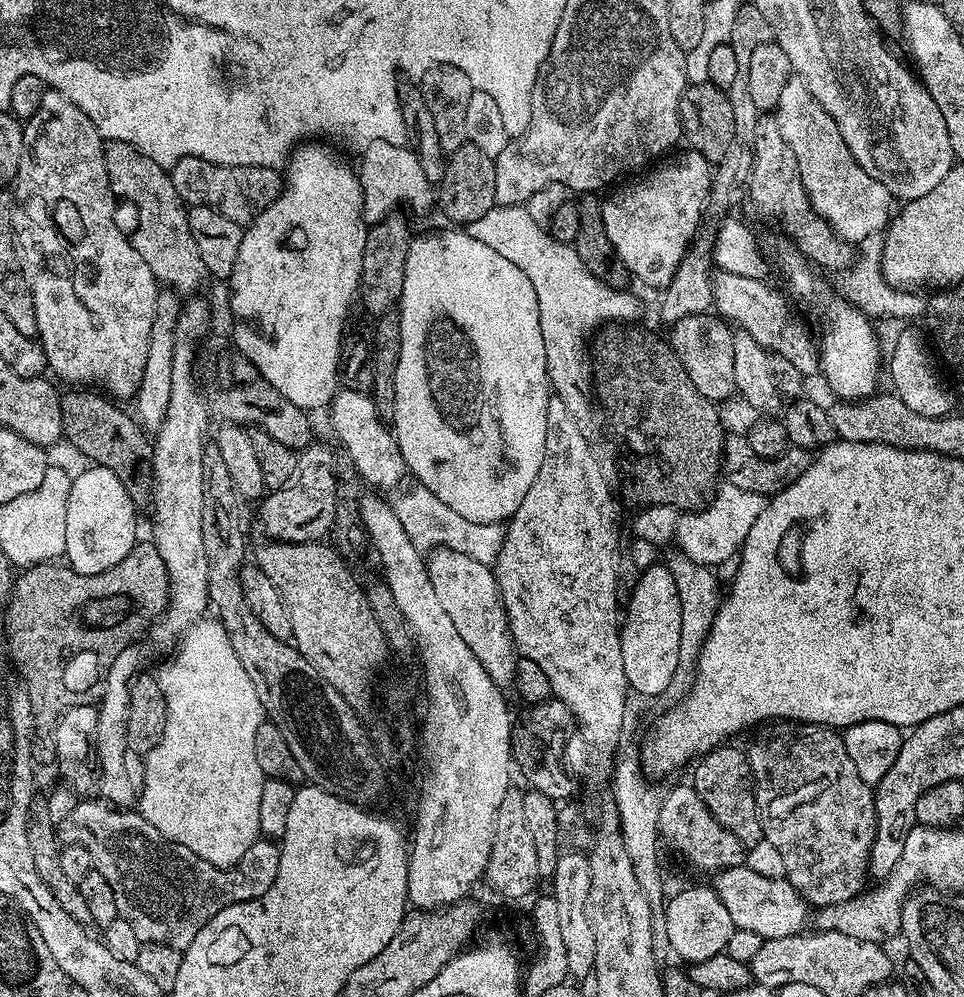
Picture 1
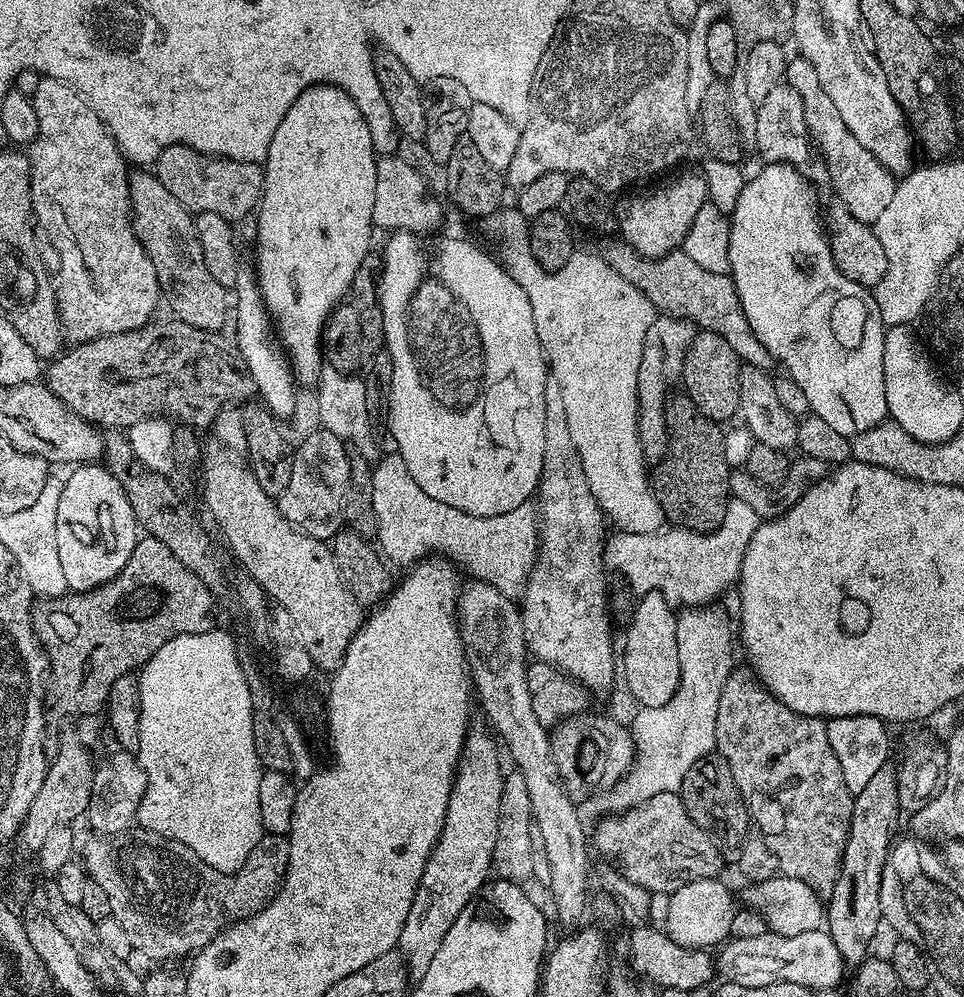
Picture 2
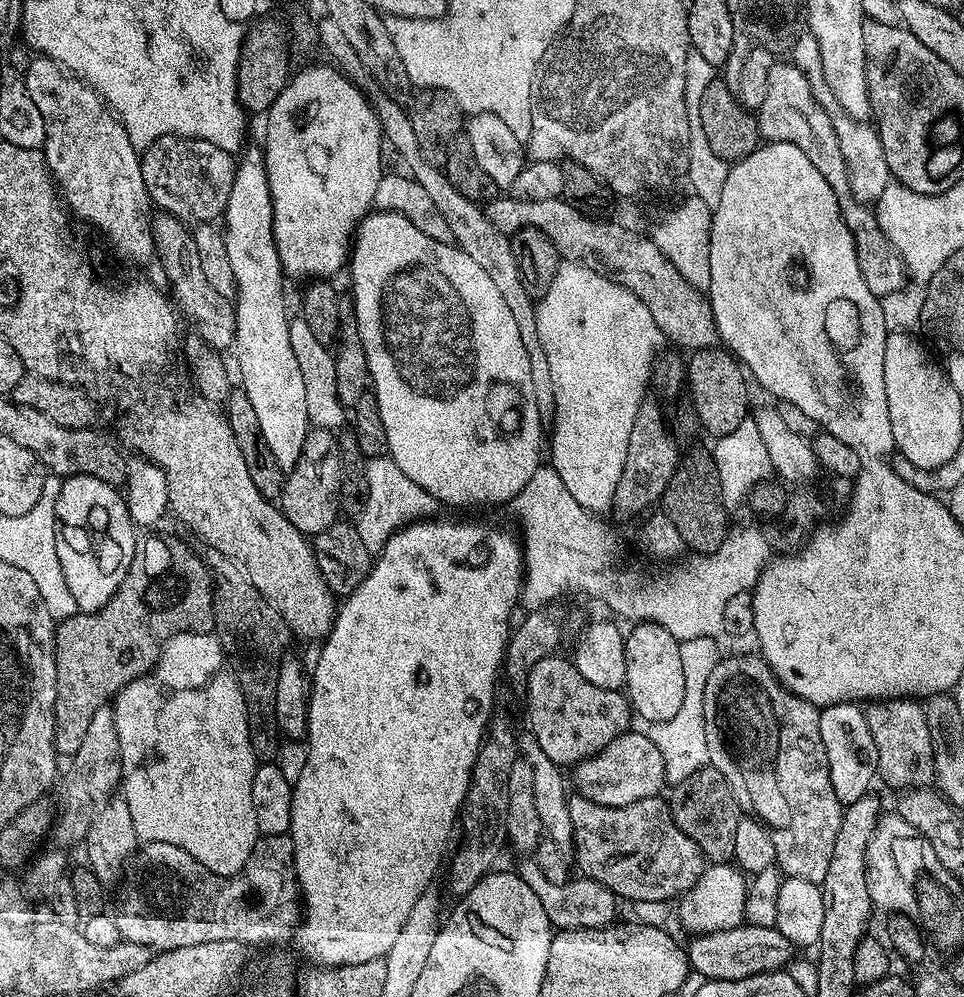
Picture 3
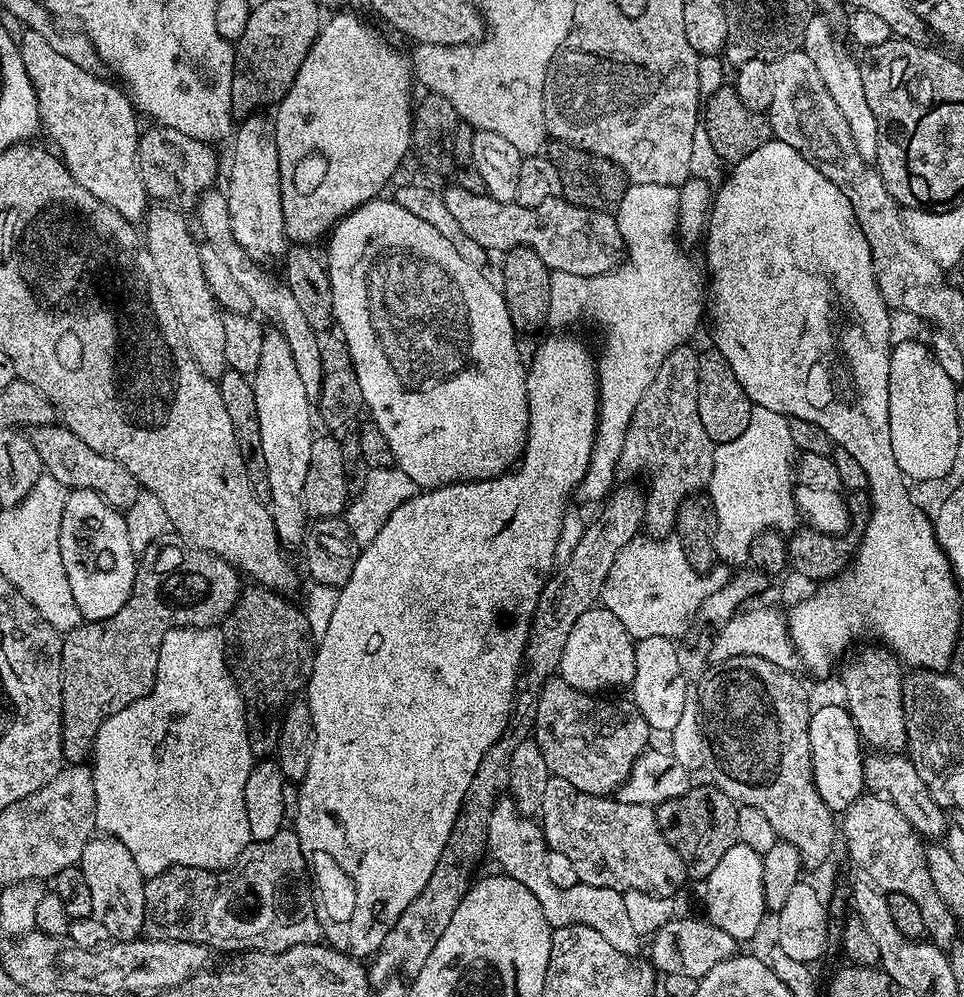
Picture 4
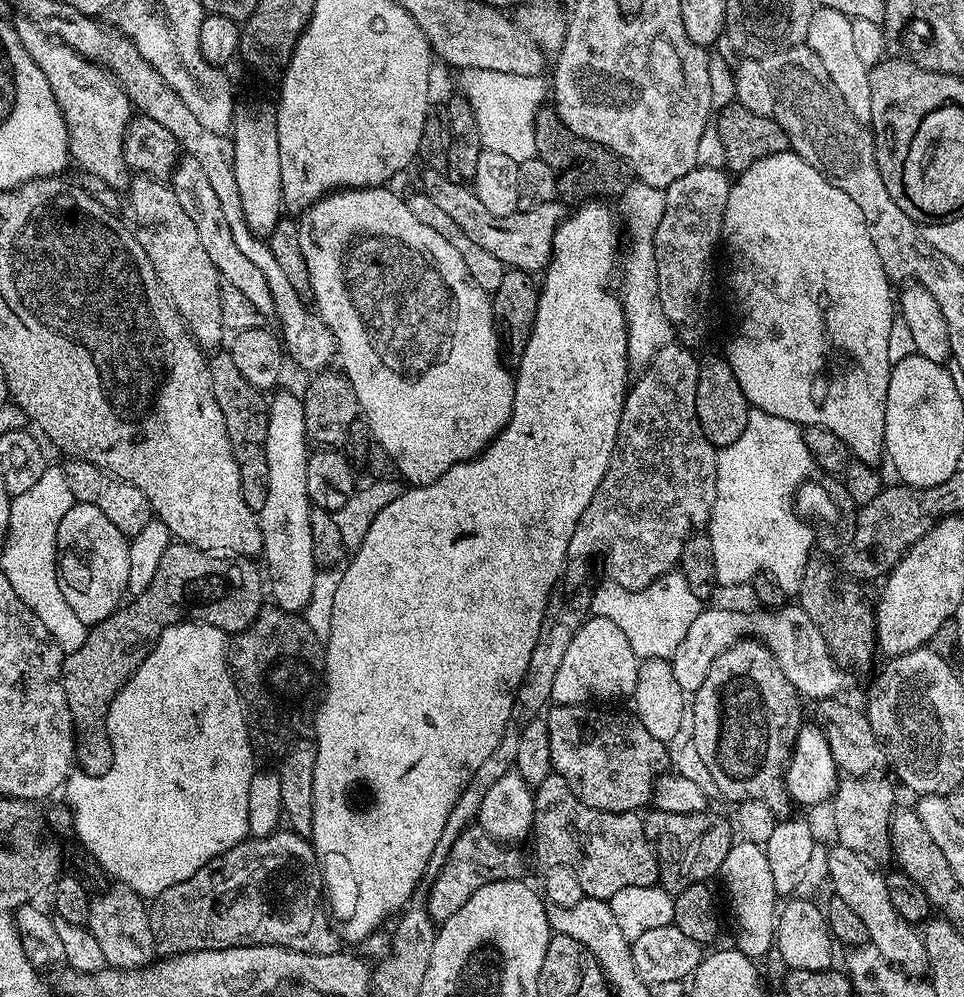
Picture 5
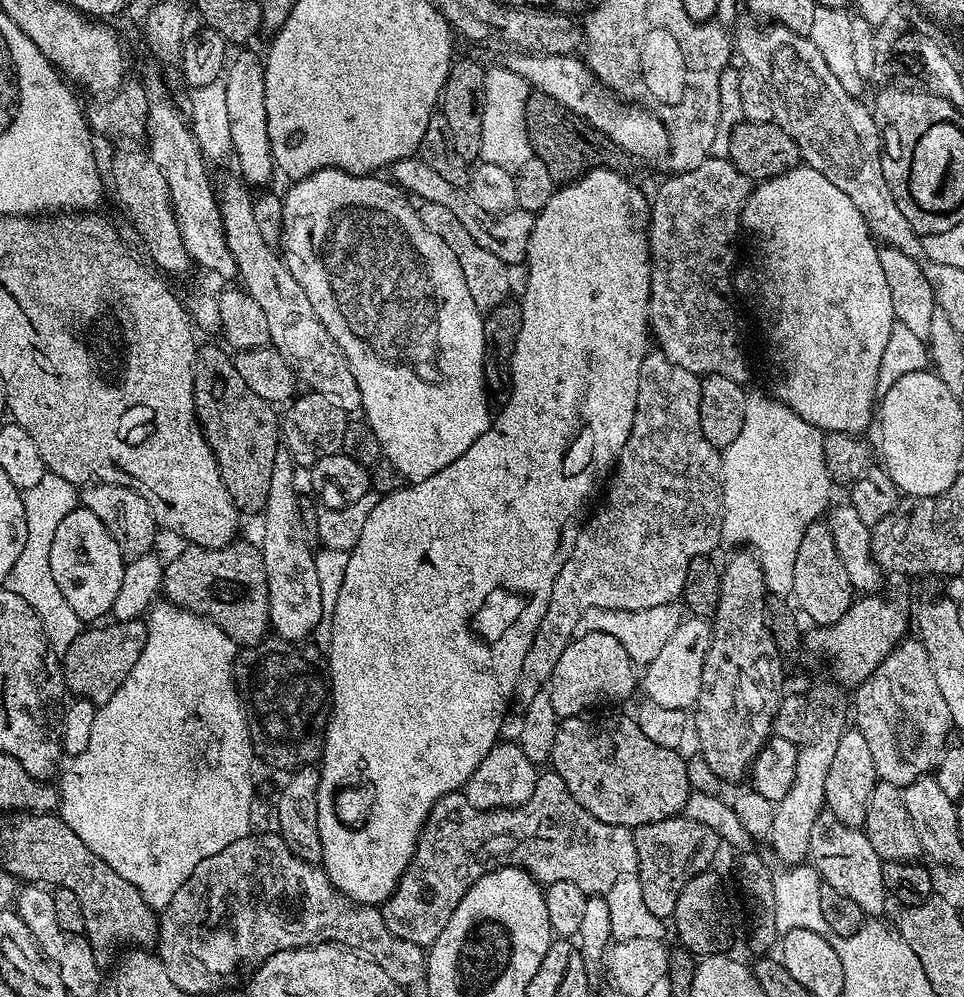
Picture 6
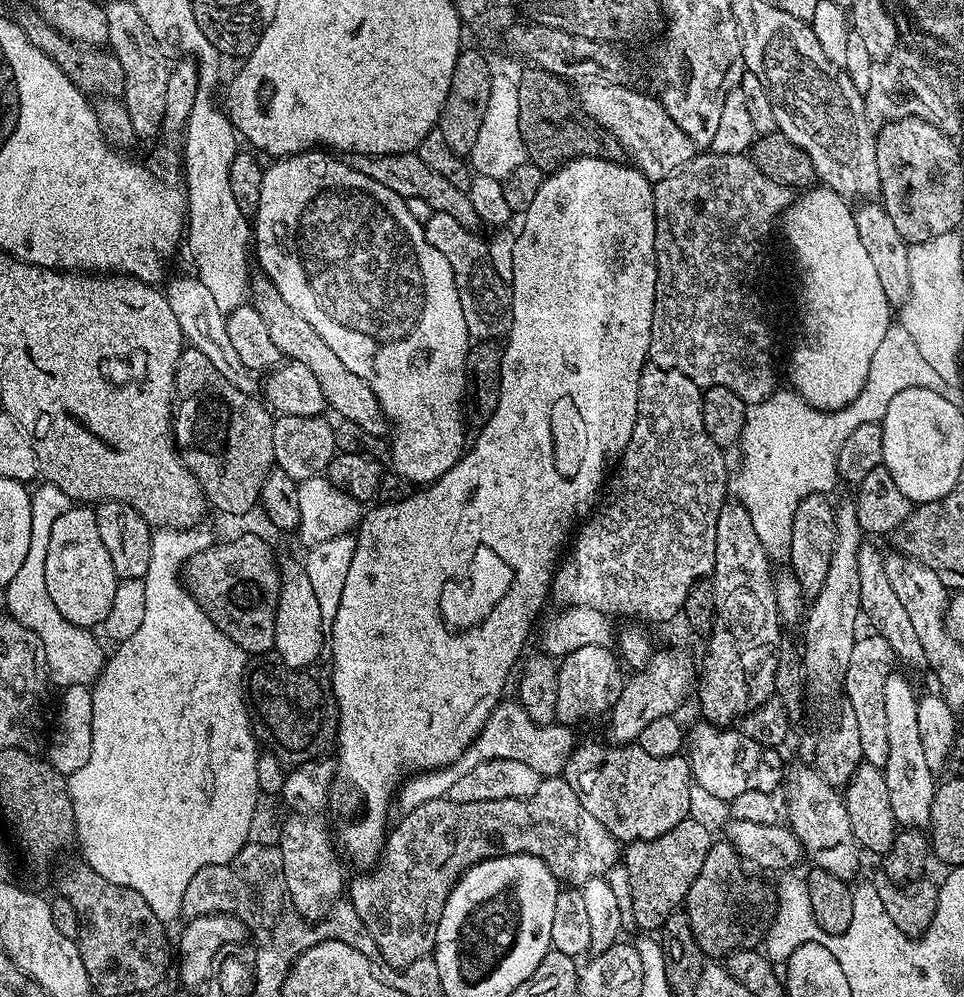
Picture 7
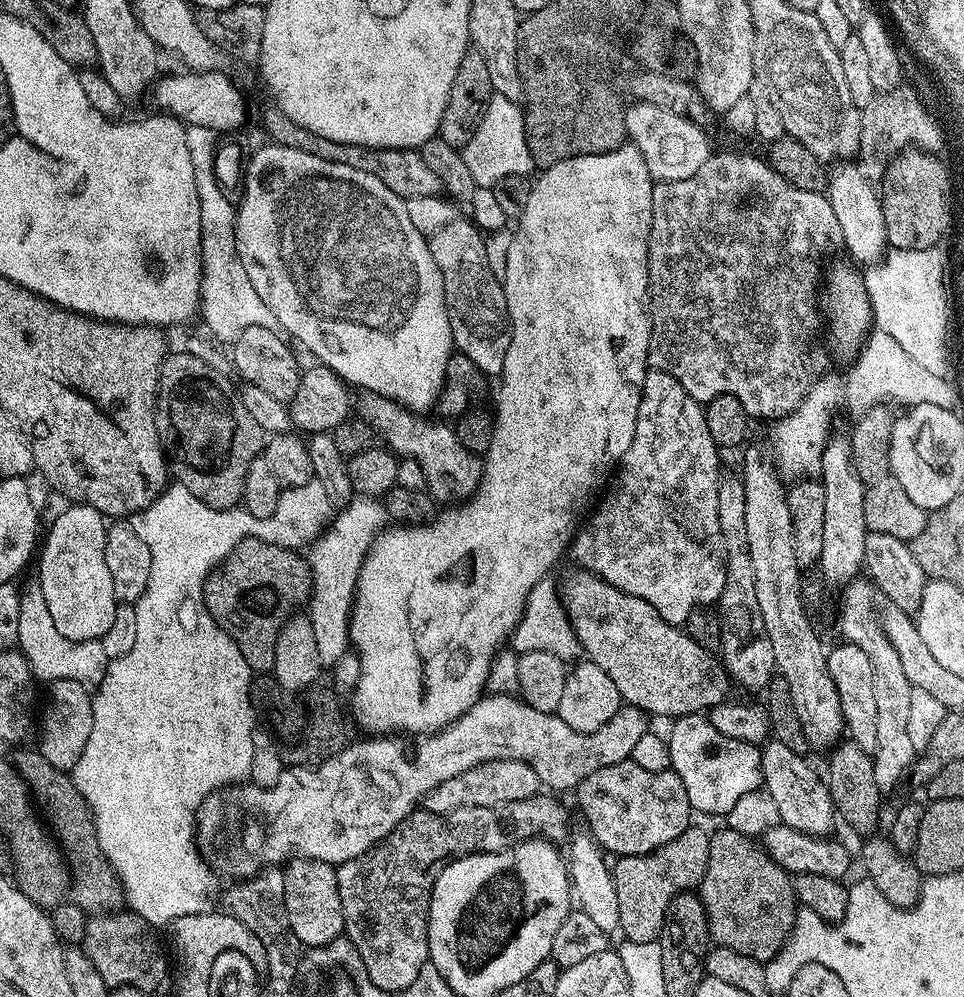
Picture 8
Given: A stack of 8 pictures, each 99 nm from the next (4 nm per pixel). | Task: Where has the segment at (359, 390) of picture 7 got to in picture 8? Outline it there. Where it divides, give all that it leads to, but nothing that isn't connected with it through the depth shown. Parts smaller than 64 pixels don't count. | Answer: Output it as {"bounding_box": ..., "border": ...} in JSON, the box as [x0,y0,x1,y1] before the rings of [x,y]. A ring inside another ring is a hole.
{"bounding_box":[358,394,484,502],"border":[[[375,394],[361,395],[361,400],[358,400],[358,416],[370,425],[373,433],[377,437],[380,436],[385,445],[391,451],[395,452],[397,457],[404,460],[412,460],[422,470],[426,491],[433,501],[441,502],[440,500],[452,500],[448,502],[463,502],[475,492],[477,486],[480,485],[480,479],[484,473],[484,461],[475,452],[471,452],[466,446],[462,446],[462,442],[456,437],[455,427],[444,424],[435,424],[432,420],[427,420],[429,417],[424,414],[417,414],[410,408],[399,404],[397,400],[391,400],[385,396],[377,396]]]}

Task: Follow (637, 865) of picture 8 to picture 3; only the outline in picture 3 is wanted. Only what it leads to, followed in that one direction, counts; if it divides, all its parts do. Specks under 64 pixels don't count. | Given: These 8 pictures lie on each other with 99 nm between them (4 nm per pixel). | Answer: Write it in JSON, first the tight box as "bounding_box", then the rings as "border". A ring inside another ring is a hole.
{"bounding_box":[670,766,742,861],"border":[[[705,766],[675,785],[671,791],[670,807],[678,830],[682,830],[682,834],[686,834],[698,845],[705,861],[731,861],[734,854],[734,834],[738,831],[742,809],[736,803],[726,778],[716,768]]]}

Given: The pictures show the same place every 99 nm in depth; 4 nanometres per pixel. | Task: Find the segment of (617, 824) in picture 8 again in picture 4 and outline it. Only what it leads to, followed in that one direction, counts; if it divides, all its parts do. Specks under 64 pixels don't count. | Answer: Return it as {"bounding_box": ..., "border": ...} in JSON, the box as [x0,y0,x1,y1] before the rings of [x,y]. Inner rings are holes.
{"bounding_box":[534,678,650,796],"border":[[[553,678],[542,686],[542,694],[538,698],[538,714],[534,739],[542,750],[542,758],[546,758],[546,766],[551,775],[566,778],[574,790],[582,790],[595,796],[612,796],[619,793],[626,782],[634,762],[649,747],[650,729],[646,718],[634,706],[628,706],[624,716],[608,701],[591,692],[579,692],[559,678]]]}

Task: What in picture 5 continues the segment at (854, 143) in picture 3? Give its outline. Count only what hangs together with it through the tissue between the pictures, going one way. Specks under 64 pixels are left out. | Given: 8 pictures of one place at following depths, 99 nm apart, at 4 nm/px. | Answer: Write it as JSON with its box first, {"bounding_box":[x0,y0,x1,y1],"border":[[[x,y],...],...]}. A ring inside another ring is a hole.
{"bounding_box":[806,6,871,125],"border":[[[816,6],[810,17],[809,34],[806,47],[814,50],[818,58],[822,58],[822,66],[830,73],[830,82],[842,94],[842,102],[846,102],[846,110],[858,118],[858,122],[867,125],[871,121],[870,114],[870,70],[862,66],[862,61],[856,53],[852,40],[852,17],[842,14],[838,10],[830,10]]]}

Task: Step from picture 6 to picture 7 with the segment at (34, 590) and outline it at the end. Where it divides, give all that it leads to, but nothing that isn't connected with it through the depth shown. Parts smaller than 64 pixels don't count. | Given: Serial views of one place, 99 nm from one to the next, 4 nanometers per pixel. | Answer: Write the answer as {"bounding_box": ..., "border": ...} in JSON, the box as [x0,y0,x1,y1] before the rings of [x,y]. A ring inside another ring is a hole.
{"bounding_box":[2,482,106,690],"border":[[[47,482],[41,483],[41,485],[41,488],[33,487],[30,492],[32,497],[30,502],[30,550],[26,550],[26,558],[23,560],[18,574],[14,574],[14,578],[10,578],[7,588],[3,589],[2,596],[8,603],[7,615],[13,616],[15,620],[22,622],[22,626],[26,626],[30,630],[34,630],[34,634],[38,634],[38,642],[42,642],[42,650],[46,650],[49,681],[55,687],[57,684],[57,689],[60,690],[75,684],[91,686],[95,684],[96,679],[104,670],[106,652],[100,649],[95,631],[82,626],[74,626],[74,622],[68,622],[62,616],[62,610],[58,610],[58,606],[54,604],[54,598],[50,598],[50,590],[46,588],[46,550],[50,546],[50,530],[54,530],[54,522],[58,522],[58,518],[62,518],[62,514],[66,514],[66,510],[74,507],[74,502],[66,494],[62,494],[62,490],[58,490],[58,486]]]}

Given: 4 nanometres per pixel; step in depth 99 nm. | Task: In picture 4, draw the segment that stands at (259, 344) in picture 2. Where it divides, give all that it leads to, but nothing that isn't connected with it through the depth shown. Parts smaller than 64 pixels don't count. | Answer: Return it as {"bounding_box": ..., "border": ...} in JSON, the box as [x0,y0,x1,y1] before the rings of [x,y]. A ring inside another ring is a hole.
{"bounding_box":[228,114,314,546],"border":[[[268,114],[248,116],[234,128],[232,144],[232,169],[228,172],[228,209],[230,210],[230,230],[234,232],[234,242],[246,250],[246,254],[261,269],[271,269],[271,264],[279,265],[288,252],[290,241],[284,233],[282,218],[282,186],[278,170],[278,142],[276,125]],[[275,330],[265,331],[264,341],[262,342],[262,358],[258,358],[258,370],[252,373],[250,377],[252,381],[252,389],[254,390],[254,402],[258,402],[258,427],[262,429],[262,454],[266,454],[266,474],[270,478],[270,498],[266,502],[271,513],[272,521],[274,522],[274,530],[280,543],[285,546],[291,544],[299,545],[305,539],[306,533],[306,513],[304,510],[304,487],[306,486],[306,470],[310,470],[310,446],[314,439],[314,431],[312,432],[312,416],[314,420],[314,404],[309,400],[306,390],[302,386],[298,370],[294,366],[294,357],[290,355],[290,346],[286,343],[286,338],[281,332]]]}

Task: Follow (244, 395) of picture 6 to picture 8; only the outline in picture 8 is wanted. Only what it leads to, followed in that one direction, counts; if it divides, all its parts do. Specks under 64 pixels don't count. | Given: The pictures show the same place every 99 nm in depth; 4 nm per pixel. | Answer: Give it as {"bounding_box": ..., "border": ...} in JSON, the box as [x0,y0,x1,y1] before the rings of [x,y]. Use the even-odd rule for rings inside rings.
{"bounding_box":[156,352,266,508],"border":[[[175,352],[173,356],[172,353],[165,355],[160,383],[156,385],[156,429],[171,479],[211,508],[237,507],[244,498],[247,471],[256,456],[263,453],[266,433],[254,422],[253,415],[243,405],[241,393],[232,389],[227,375],[212,369],[194,354]]]}

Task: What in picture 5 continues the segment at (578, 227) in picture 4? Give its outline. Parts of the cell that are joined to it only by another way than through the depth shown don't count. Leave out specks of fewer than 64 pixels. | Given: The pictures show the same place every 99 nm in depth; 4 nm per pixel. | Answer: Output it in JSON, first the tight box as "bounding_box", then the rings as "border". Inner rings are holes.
{"bounding_box":[422,171,566,274],"border":[[[425,171],[422,191],[440,207],[466,238],[471,238],[482,250],[494,254],[509,269],[529,274],[543,273],[552,259],[552,243],[558,226],[563,222],[566,208],[563,203],[551,200],[542,206],[518,210],[509,216],[495,216],[482,206],[475,191],[467,183],[451,178],[443,172]]]}

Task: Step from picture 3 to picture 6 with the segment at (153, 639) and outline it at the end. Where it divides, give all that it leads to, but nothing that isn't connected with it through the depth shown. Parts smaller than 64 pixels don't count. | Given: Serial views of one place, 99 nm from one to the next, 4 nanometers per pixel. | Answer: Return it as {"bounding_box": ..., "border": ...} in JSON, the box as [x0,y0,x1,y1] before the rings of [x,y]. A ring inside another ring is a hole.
{"bounding_box":[62,538,270,706],"border":[[[237,538],[225,548],[184,549],[164,566],[162,596],[169,604],[206,618],[241,649],[265,643],[269,635],[270,594],[266,582],[266,562],[259,547]],[[143,619],[117,620],[108,622],[105,628],[88,626],[80,631],[78,638],[70,642],[70,646],[62,653],[62,667],[64,669],[64,686],[73,697],[89,700],[97,706],[110,702],[114,698],[114,690],[122,686],[126,674],[134,670],[134,662],[138,662],[138,654],[142,654],[142,646],[148,641],[148,629]]]}

